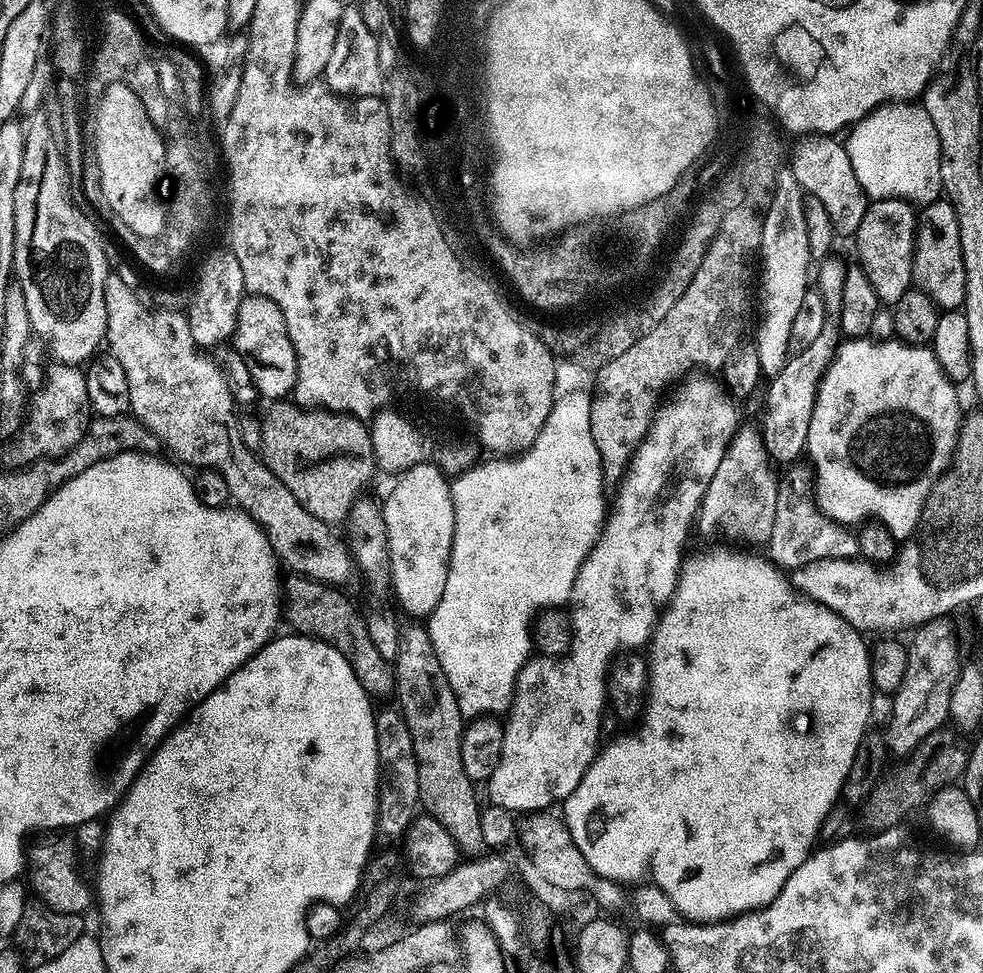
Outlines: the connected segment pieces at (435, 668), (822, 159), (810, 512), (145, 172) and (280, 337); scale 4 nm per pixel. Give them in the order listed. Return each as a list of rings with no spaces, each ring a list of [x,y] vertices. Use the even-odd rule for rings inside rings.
[[[428,635],[412,636],[409,640],[407,637],[406,655],[397,659],[394,664],[394,696],[395,699],[400,699],[398,711],[410,730],[410,742],[414,742],[414,758],[418,762],[418,790],[423,811],[438,822],[442,822],[442,826],[448,831],[461,853],[483,853],[485,846],[480,825],[482,804],[481,801],[476,801],[477,785],[462,767],[462,734],[466,727],[466,718],[458,710],[456,695],[454,690],[450,690],[450,682],[446,682],[442,666],[438,666],[438,656],[434,654],[434,646]]]
[[[804,134],[790,152],[790,163],[794,178],[808,196],[818,198],[830,217],[833,231],[840,237],[853,237],[862,217],[868,208],[869,201],[862,186],[858,186],[858,178],[854,174],[854,166],[850,166],[850,154],[839,139],[828,134]]]
[[[792,466],[783,473],[778,490],[778,510],[774,510],[774,526],[766,542],[767,555],[784,570],[795,570],[819,560],[851,560],[859,553],[855,535],[845,525],[832,520],[816,504],[814,476],[807,467]]]
[[[107,84],[99,93],[100,105],[96,108],[96,168],[100,171],[100,192],[113,212],[115,219],[122,221],[134,233],[157,237],[162,231],[165,207],[152,196],[160,184],[160,174],[165,171],[165,140],[154,122],[146,114],[146,106],[125,84]]]
[[[245,295],[244,301],[238,306],[236,329],[230,344],[244,357],[253,386],[268,402],[283,401],[295,388],[296,351],[286,330],[286,318],[282,318],[282,310],[270,302],[270,298]]]

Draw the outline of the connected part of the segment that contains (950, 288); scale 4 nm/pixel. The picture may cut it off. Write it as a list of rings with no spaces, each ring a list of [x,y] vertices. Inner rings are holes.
[[[947,199],[934,200],[919,209],[916,218],[916,249],[912,255],[912,279],[919,291],[936,303],[937,309],[956,310],[966,294],[966,266],[962,262],[962,242],[958,238],[958,218]]]

